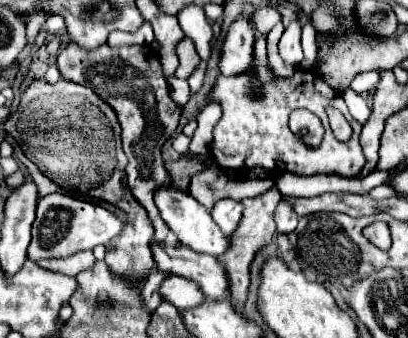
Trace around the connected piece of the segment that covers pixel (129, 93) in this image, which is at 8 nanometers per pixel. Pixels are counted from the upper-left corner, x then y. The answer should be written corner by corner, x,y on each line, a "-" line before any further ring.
68,44
58,54
58,70
62,78
92,88
108,106
114,108
122,126
122,144
128,158
128,186
134,198
148,210
148,216
156,230
154,240
166,240
168,228
158,216
158,208
154,206
152,196
158,184
170,184
170,174
164,168
160,148
178,126
180,106
170,98
170,88
164,78
162,64
156,60
156,54
150,46
110,48
108,44
104,44
96,50
84,50
76,44

